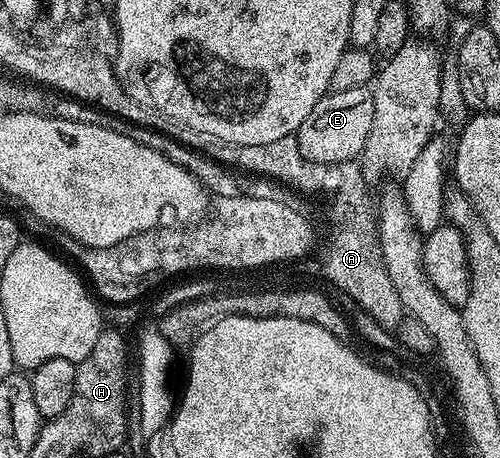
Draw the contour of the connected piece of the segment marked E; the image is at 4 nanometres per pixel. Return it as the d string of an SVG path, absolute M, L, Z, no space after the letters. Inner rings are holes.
M367 87L351 88L348 91L333 91L325 94L312 108L312 113L297 132L300 152L313 162L336 164L352 162L361 155L364 144L372 132L372 96Z

